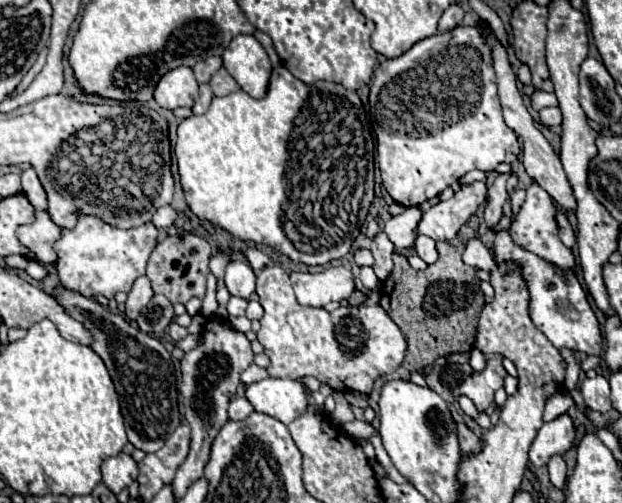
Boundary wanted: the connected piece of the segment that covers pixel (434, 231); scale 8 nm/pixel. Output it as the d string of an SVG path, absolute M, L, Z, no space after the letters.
M472 182L460 188L450 200L432 206L418 222L418 234L434 240L452 240L460 226L486 202L486 184Z

